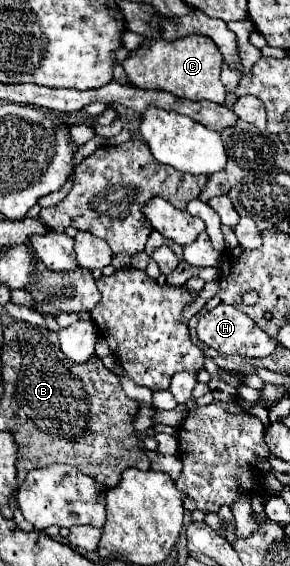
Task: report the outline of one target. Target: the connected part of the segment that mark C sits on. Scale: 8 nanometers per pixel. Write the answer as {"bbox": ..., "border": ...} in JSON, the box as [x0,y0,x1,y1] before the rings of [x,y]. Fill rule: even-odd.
{"bbox":[123,35,225,103],"border":[[[189,35],[181,37],[173,43],[169,41],[151,41],[147,39],[141,49],[137,49],[125,63],[123,69],[129,77],[129,83],[139,89],[157,89],[173,93],[179,99],[189,101],[215,101],[225,103],[225,87],[219,81],[223,65],[223,55],[219,53],[217,45],[209,41],[209,37],[203,35]]]}

